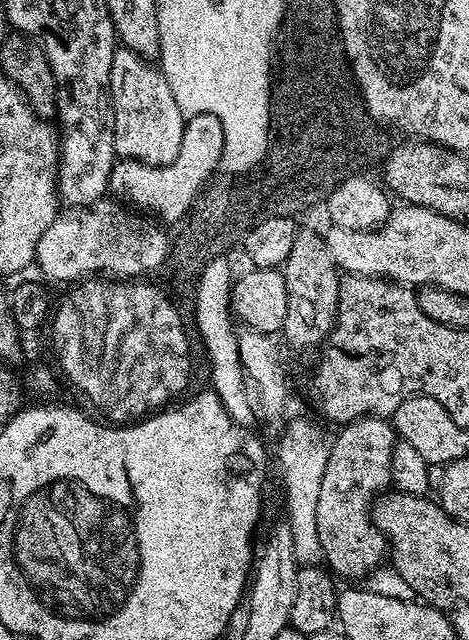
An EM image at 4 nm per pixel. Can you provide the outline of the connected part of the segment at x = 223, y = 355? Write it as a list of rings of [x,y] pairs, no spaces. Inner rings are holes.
[[[216,258],[204,266],[203,272],[200,273],[198,279],[194,281],[195,299],[193,306],[199,310],[199,323],[202,324],[203,335],[206,337],[207,348],[211,351],[211,371],[209,384],[213,391],[221,398],[221,402],[225,406],[225,410],[229,414],[229,418],[234,424],[240,426],[251,426],[256,423],[257,413],[253,403],[253,397],[249,391],[247,377],[243,375],[243,367],[241,366],[241,358],[239,357],[239,342],[235,330],[231,330],[233,325],[232,315],[229,313],[229,295],[231,285],[233,283],[233,275],[231,276],[231,268],[227,264],[222,264],[223,260]]]

